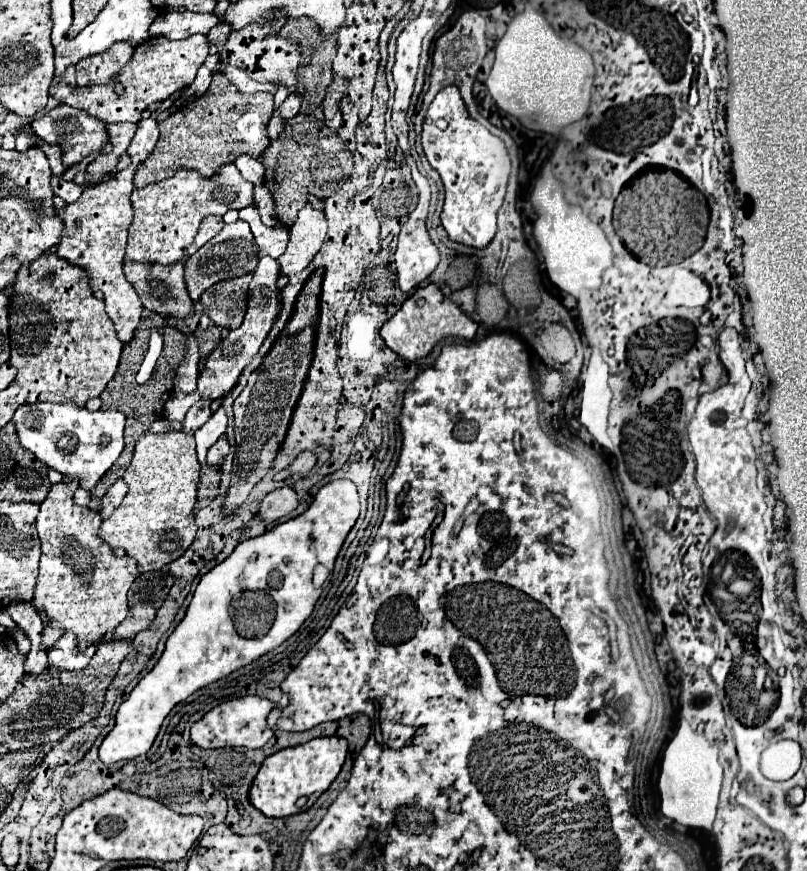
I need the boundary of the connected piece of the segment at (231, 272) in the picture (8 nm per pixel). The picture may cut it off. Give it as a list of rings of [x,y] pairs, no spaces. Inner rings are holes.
[[[237,220],[233,224],[225,224],[223,230],[209,240],[205,246],[201,246],[187,262],[185,262],[185,284],[187,292],[193,302],[199,302],[201,294],[213,286],[215,282],[245,276],[255,270],[259,260],[259,246],[255,244],[253,232],[249,230],[249,224],[243,220]]]

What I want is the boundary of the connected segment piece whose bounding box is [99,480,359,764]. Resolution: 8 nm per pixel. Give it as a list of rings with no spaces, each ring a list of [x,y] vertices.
[[[333,480],[317,492],[307,512],[263,536],[241,542],[221,564],[207,572],[195,588],[185,618],[169,636],[159,662],[119,706],[115,728],[99,746],[101,762],[113,764],[143,756],[175,704],[293,636],[311,616],[319,598],[311,582],[315,566],[335,566],[335,558],[357,518],[359,496],[355,484]]]

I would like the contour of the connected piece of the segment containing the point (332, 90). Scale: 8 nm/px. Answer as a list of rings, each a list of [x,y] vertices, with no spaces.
[[[335,76],[333,82],[329,84],[327,88],[327,94],[325,94],[325,100],[323,100],[323,114],[325,114],[325,120],[331,120],[335,116],[335,112],[339,110],[339,102],[345,94],[345,88],[347,88],[347,80],[343,76]]]

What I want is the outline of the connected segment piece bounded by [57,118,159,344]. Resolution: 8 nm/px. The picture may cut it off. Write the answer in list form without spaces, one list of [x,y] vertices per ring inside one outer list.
[[[153,118],[141,120],[137,134],[135,134],[131,146],[127,148],[127,152],[131,156],[131,164],[125,170],[115,172],[109,180],[101,182],[99,186],[87,188],[77,202],[67,204],[65,208],[57,208],[57,214],[65,226],[63,238],[57,244],[57,254],[89,272],[91,288],[103,292],[103,300],[107,304],[107,314],[109,314],[111,322],[115,324],[117,338],[123,344],[131,342],[131,338],[141,322],[141,312],[143,312],[143,302],[139,300],[137,292],[133,290],[133,284],[123,274],[127,230],[133,222],[133,208],[131,208],[129,196],[133,192],[133,176],[135,176],[139,164],[145,162],[145,158],[149,158],[157,140],[159,140],[157,120],[153,120]]]

